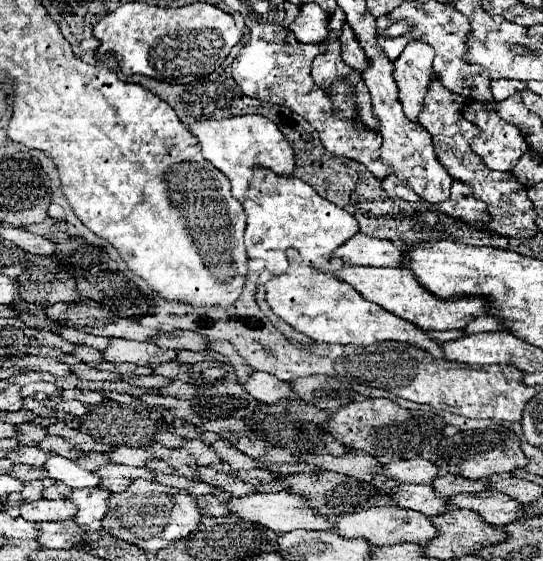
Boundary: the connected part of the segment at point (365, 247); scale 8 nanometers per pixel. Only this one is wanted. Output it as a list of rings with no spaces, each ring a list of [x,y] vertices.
[[[366,234],[352,236],[348,242],[338,246],[332,256],[338,256],[344,264],[352,266],[398,266],[402,260],[402,252],[394,242]]]

